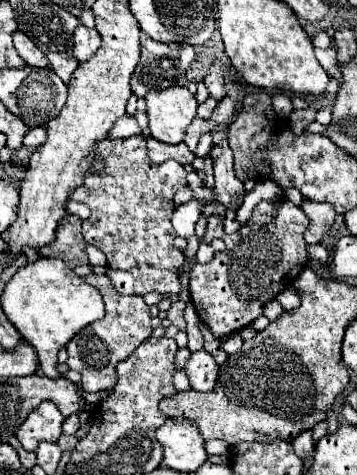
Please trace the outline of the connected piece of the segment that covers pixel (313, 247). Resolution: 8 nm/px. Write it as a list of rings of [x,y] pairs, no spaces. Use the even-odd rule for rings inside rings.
[[[320,242],[320,244],[310,244],[310,246],[308,246],[308,256],[310,256],[310,258],[318,258],[320,262],[326,262],[328,256],[330,256],[330,250],[328,250],[328,246],[326,246],[324,242]]]

